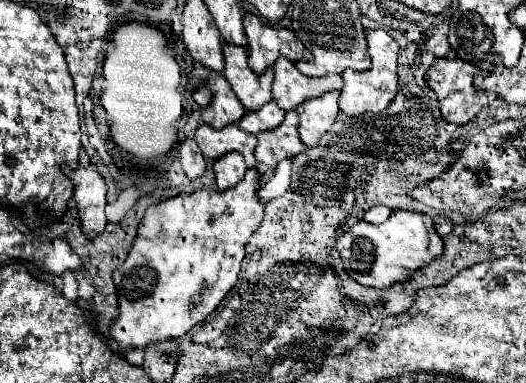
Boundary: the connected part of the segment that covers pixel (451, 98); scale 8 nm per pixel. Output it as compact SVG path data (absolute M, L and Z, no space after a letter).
M438 59L430 69L428 69L428 75L426 75L426 81L430 85L430 89L436 93L438 97L438 103L440 103L440 113L442 117L448 121L448 123L454 123L454 125L464 125L468 123L470 119L474 119L482 107L488 105L488 97L484 91L478 91L474 89L472 81L478 74L483 74L478 67L470 65L470 63L464 63L460 59Z

